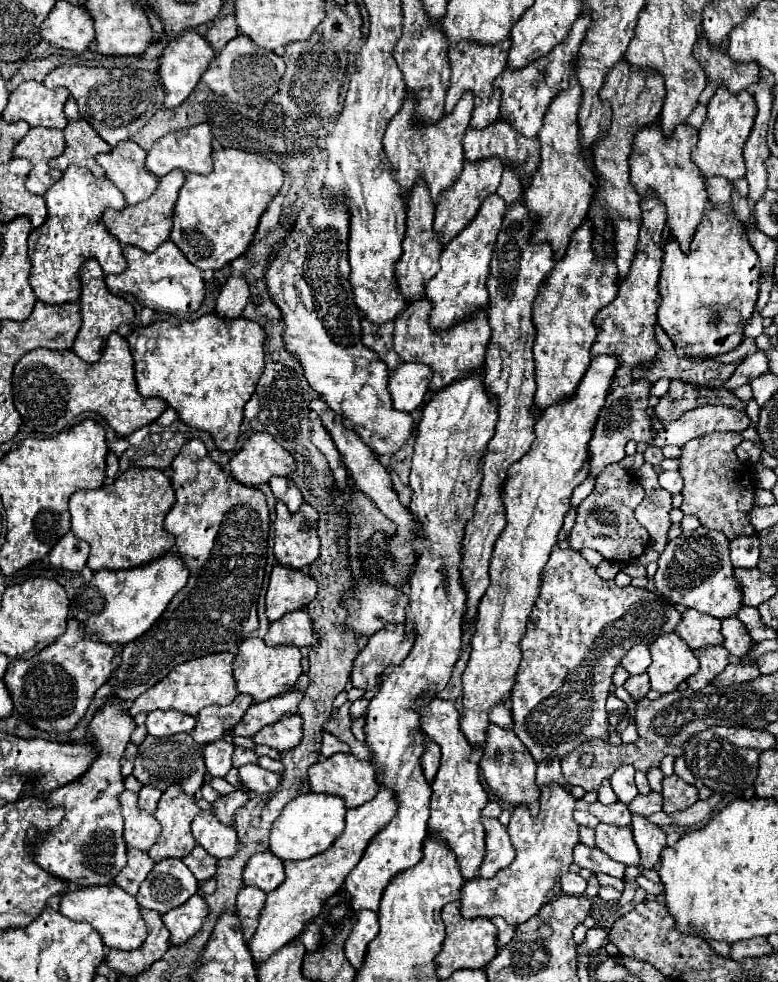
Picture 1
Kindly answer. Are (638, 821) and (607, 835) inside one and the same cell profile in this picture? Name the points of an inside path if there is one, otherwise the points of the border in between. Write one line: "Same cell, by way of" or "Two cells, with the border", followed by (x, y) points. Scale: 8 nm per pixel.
Two cells, with the border (628, 867), (638, 866), (640, 862), (640, 850), (637, 846), (637, 843), (635, 842), (631, 825)

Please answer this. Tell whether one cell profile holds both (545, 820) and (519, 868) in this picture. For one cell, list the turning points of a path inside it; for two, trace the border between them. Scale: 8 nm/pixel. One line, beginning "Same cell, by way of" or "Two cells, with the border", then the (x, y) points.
Same cell, by way of (533, 856)

